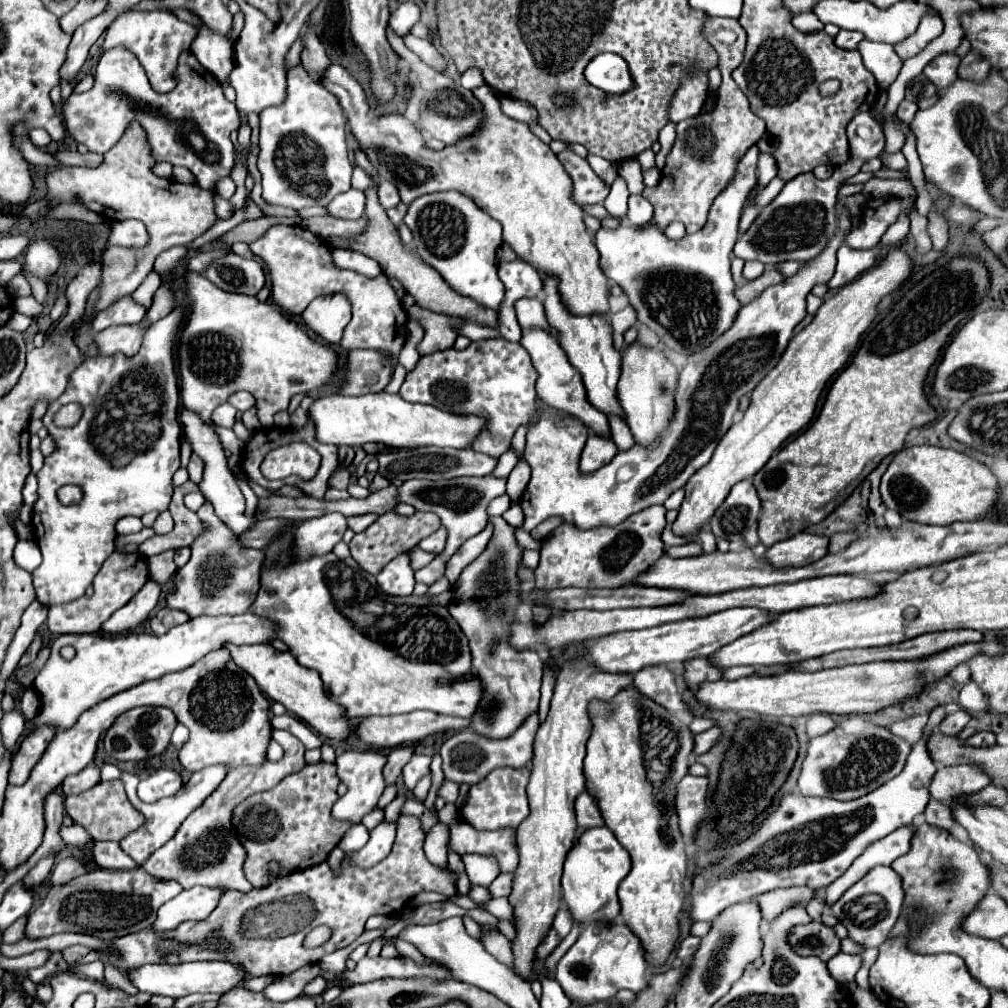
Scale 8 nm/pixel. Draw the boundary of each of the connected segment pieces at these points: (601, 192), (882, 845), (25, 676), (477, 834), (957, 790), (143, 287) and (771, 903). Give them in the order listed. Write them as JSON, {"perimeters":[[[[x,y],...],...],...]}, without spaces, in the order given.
{"perimeters":[[[[562,151],[558,155],[558,159],[562,161],[564,169],[572,175],[574,181],[574,201],[578,205],[586,205],[586,203],[604,203],[604,199],[608,197],[610,187],[602,183],[602,179],[598,175],[594,175],[594,171],[590,169],[588,161],[578,157],[574,151]]],[[[914,825],[900,827],[890,835],[872,843],[850,867],[844,875],[840,875],[834,883],[826,887],[826,903],[832,905],[838,901],[846,889],[850,889],[856,881],[860,881],[872,867],[876,865],[892,865],[894,859],[906,855],[910,851],[910,839],[914,835]]],[[[49,646],[42,648],[34,660],[28,667],[19,667],[15,672],[17,679],[24,683],[24,687],[32,686],[34,677],[38,675],[41,669],[44,667],[51,653]]],[[[456,823],[450,827],[450,849],[460,857],[466,853],[494,855],[500,865],[500,873],[514,873],[518,867],[516,829],[504,827],[496,831],[476,831],[468,823]]],[[[954,765],[938,769],[928,791],[934,799],[948,801],[956,795],[976,793],[986,785],[990,785],[990,779],[976,765]]],[[[156,271],[148,273],[148,277],[146,277],[146,279],[140,283],[140,287],[134,291],[134,299],[138,299],[138,303],[142,303],[144,307],[150,307],[152,295],[154,295],[154,291],[160,287],[160,283],[162,283],[162,279],[160,279],[160,275],[158,275]]],[[[786,887],[786,889],[772,889],[768,893],[762,893],[754,897],[754,901],[760,907],[762,919],[766,923],[772,923],[780,913],[784,913],[796,903],[806,905],[814,895],[816,891],[812,891],[810,887]]]]}

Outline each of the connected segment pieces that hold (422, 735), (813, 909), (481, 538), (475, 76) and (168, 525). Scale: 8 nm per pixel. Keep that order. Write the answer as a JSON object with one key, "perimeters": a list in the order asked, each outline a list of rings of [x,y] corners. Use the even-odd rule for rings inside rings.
{"perimeters":[[[[414,711],[406,715],[392,715],[392,717],[366,717],[360,727],[356,729],[356,735],[374,747],[398,747],[406,743],[418,743],[430,735],[436,733],[448,733],[448,731],[462,731],[470,727],[470,719],[452,717],[452,715],[438,715],[434,711]]],[[[818,893],[808,905],[806,905],[806,911],[808,911],[808,915],[814,919],[814,921],[820,921],[820,915],[822,915],[822,909],[826,907],[826,903],[824,903],[824,893]]],[[[488,523],[484,531],[480,531],[478,535],[474,535],[470,541],[466,541],[466,543],[458,549],[456,555],[452,555],[452,559],[450,559],[448,565],[446,565],[446,577],[450,579],[450,583],[454,583],[454,581],[458,579],[458,575],[462,573],[462,569],[464,569],[466,565],[470,565],[470,563],[484,551],[484,547],[486,547],[492,531],[494,531],[494,527],[492,527],[492,523]]],[[[478,67],[466,69],[466,71],[460,75],[460,83],[462,83],[462,87],[466,87],[466,89],[476,89],[476,87],[480,87],[480,85],[484,83],[482,71],[480,71]]],[[[164,511],[164,513],[160,513],[158,515],[158,519],[154,521],[154,525],[152,525],[152,529],[156,531],[156,533],[170,533],[172,531],[172,527],[174,527],[174,523],[172,523],[172,517],[170,517],[170,513],[168,511]]]]}

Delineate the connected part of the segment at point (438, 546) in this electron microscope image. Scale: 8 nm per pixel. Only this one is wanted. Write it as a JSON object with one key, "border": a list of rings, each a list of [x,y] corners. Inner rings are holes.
{"border":[[[440,527],[434,535],[428,535],[426,539],[422,539],[420,543],[418,543],[418,547],[420,549],[424,549],[424,551],[428,551],[428,553],[434,553],[434,555],[438,555],[438,553],[442,553],[444,551],[444,545],[446,545],[446,529],[444,527]]]}

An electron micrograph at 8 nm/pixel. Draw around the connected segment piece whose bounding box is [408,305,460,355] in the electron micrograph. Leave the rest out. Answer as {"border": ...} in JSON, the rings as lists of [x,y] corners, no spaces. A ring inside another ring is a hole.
{"border":[[[416,305],[408,311],[408,315],[418,315],[418,323],[424,327],[424,339],[416,345],[416,351],[420,355],[444,351],[444,349],[450,349],[454,345],[456,327],[460,327],[458,319],[434,315],[432,311],[422,311]]]}

